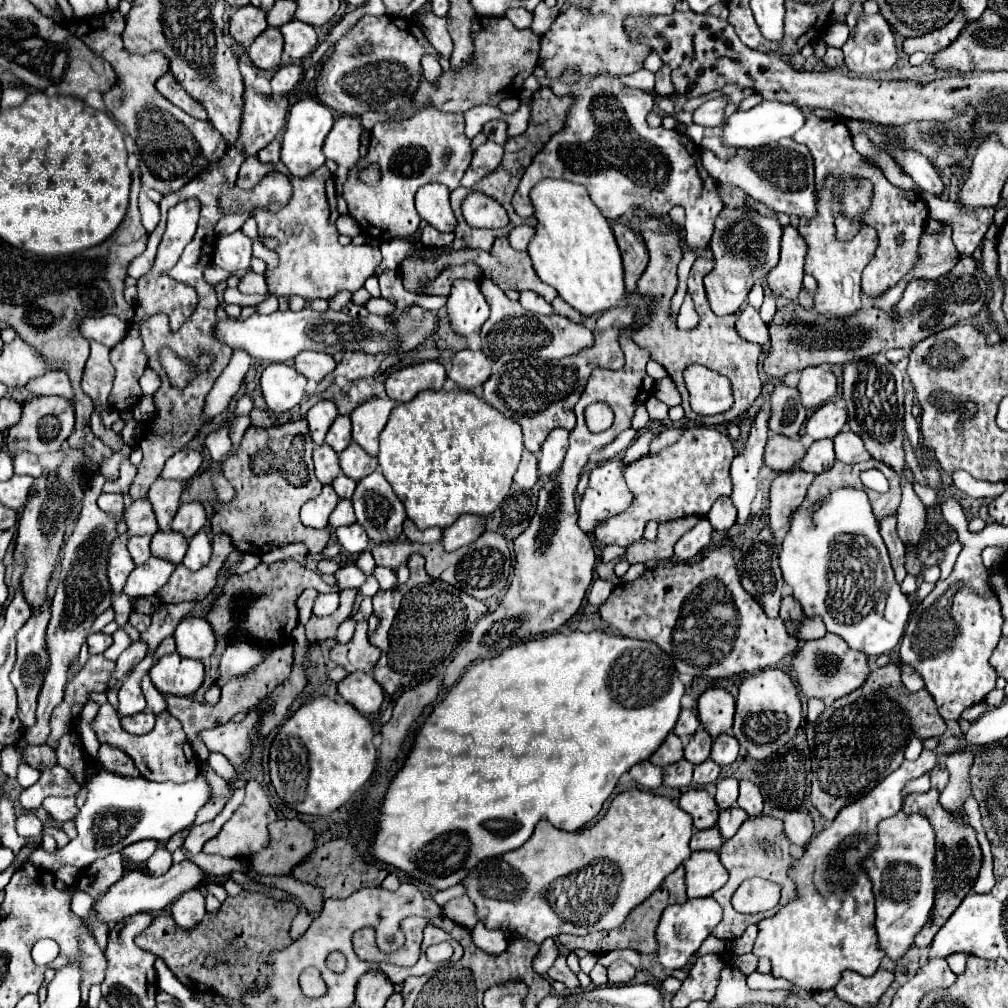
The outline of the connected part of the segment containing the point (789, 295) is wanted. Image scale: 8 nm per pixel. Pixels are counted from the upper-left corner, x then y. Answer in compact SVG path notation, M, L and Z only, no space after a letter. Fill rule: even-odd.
M787 226L783 228L781 240L781 260L769 272L767 282L775 296L783 296L791 302L797 300L801 292L801 278L803 278L803 260L805 260L805 240L797 232L797 228Z

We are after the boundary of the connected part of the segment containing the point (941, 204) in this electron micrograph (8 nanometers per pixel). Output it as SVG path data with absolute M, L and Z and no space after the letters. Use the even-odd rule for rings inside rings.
M929 192L921 194L929 208L929 218L941 220L953 228L953 242L961 256L971 256L975 248L981 244L987 228L993 224L995 206L981 206L981 208L965 208L961 202L943 200L931 196Z

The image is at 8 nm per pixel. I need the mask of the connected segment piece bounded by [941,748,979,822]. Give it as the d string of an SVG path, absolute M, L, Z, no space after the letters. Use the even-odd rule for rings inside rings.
M965 748L965 750L955 750L955 752L947 754L947 760L945 760L945 766L949 770L949 782L941 792L941 804L949 812L959 814L963 822L967 822L967 816L963 812L963 802L971 794L969 770L971 770L977 754L979 754L979 750Z

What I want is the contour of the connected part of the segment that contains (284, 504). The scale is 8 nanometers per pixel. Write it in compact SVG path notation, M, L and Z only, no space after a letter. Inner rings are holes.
M293 420L267 430L249 426L241 438L237 452L231 458L221 462L221 474L235 488L233 500L225 504L217 500L215 486L213 486L213 472L211 468L207 468L205 472L193 476L191 484L185 486L181 502L211 504L213 534L227 534L239 552L263 556L273 548L281 548L293 542L303 542L307 544L311 554L317 554L327 546L331 536L329 530L313 530L303 526L299 520L301 506L311 498L315 498L323 486L315 478L311 452L313 452L313 440L309 436L309 428L305 420ZM289 458L291 460L301 458L305 466L283 466ZM265 538L271 538L271 540L265 540Z

